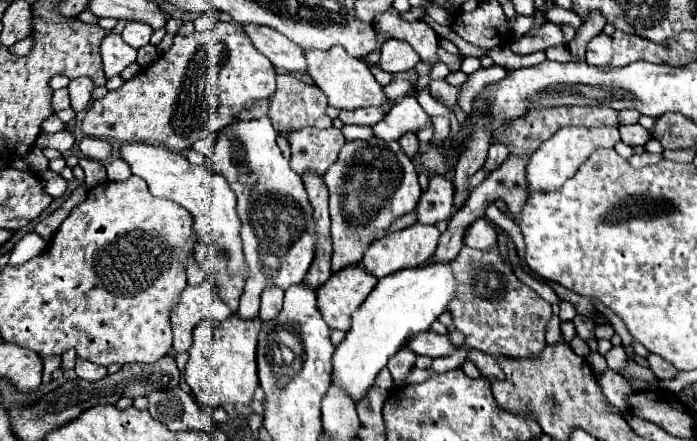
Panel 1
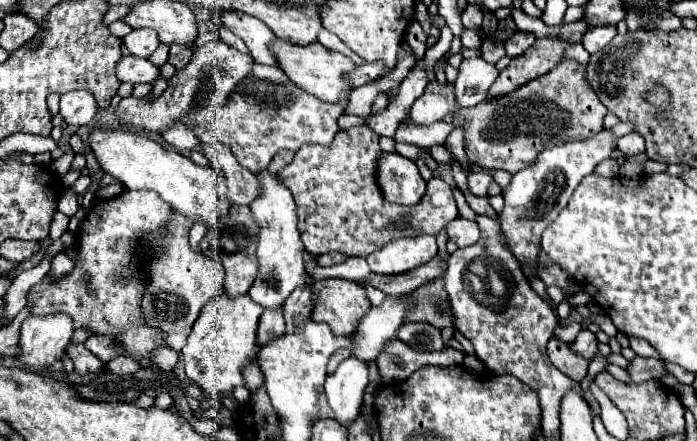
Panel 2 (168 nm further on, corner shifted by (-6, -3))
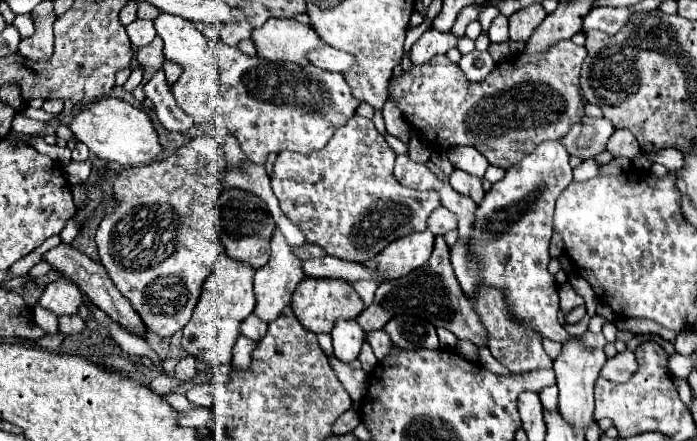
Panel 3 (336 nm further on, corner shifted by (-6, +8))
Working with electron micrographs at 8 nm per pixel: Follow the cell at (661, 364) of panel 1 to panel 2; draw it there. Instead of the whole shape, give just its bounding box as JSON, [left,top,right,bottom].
[628,357,664,383]

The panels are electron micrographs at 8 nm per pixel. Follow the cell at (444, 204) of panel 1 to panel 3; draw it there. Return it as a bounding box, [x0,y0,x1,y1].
[272,114,440,262]

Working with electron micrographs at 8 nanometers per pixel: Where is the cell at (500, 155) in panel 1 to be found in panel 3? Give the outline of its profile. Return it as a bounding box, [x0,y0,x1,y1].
[450,170,484,204]

